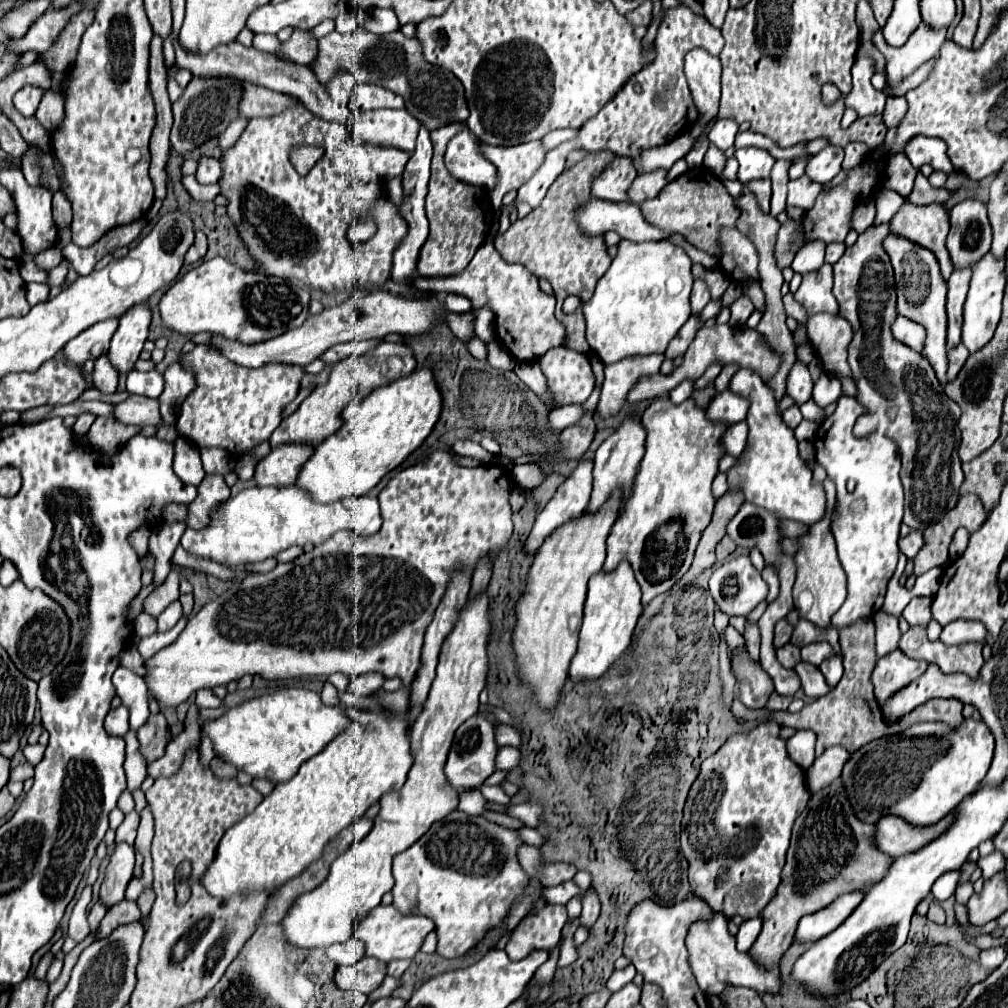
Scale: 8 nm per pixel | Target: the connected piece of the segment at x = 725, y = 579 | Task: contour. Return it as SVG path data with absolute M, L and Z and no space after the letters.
M741 555L723 563L709 579L709 591L723 613L729 617L747 617L767 597L767 583L751 565L749 557Z

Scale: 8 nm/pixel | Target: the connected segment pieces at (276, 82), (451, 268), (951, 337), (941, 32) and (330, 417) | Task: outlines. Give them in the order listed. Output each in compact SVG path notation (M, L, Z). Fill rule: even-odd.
M171 31L169 33L171 41L173 41L173 47L175 47L175 55L177 55L177 65L181 69L189 69L193 75L223 75L223 77L237 77L237 79L243 79L243 81L249 81L249 83L257 83L261 87L267 87L267 89L273 89L273 91L279 91L283 95L289 95L289 97L295 97L299 99L299 103L313 111L317 117L323 117L323 119L339 119L343 123L347 123L347 115L343 115L343 107L335 107L327 93L323 93L321 89L321 83L317 81L317 77L313 75L313 71L309 71L307 67L299 67L291 61L285 61L285 59L277 59L275 55L269 55L269 53L261 53L253 47L243 47L241 43L233 41L233 43L227 43L227 45L219 45L217 49L209 51L207 55L199 55L199 53L191 53L187 49L183 49L179 45L179 39L177 35Z
M451 123L447 127L431 131L433 161L431 161L429 193L427 193L427 203L425 203L425 211L429 219L429 237L425 245L421 247L419 261L417 261L417 271L423 277L435 277L435 275L445 277L445 275L461 273L461 269L469 265L475 251L485 241L485 227L481 227L481 221L487 217L487 213L491 213L489 191L477 185L457 181L443 163L445 145L449 143L453 135L459 133L459 129L463 129L463 123Z
M955 269L947 281L947 349L953 349L961 343L961 325L963 325L963 303L967 297L971 279L971 269Z
M921 23L909 37L909 41L903 47L889 47L885 43L882 29L873 36L873 43L883 57L887 59L887 85L893 87L901 83L905 77L909 77L917 67L921 67L931 57L937 57L943 41L945 41L947 29L933 29L927 23Z
M381 343L363 355L351 355L351 357L335 363L329 373L327 383L317 385L311 391L311 395L299 405L299 409L293 415L285 417L281 421L281 425L273 431L273 435L269 439L271 447L277 447L281 443L309 443L309 445L321 443L323 439L327 439L331 433L335 433L343 425L343 411L349 403L353 403L357 398L362 401L375 387L387 385L413 371L415 371L413 349L403 343ZM391 357L399 357L403 361L403 367L387 365L387 361Z

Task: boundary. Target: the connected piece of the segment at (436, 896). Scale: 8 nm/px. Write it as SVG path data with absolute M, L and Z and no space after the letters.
M453 811L443 821L433 823L431 829L415 845L403 851L407 855L399 853L393 859L393 905L401 909L401 913L419 913L433 919L439 941L437 953L447 959L461 957L471 947L475 947L487 931L499 927L513 901L525 891L529 879L517 859L519 845L523 845L523 841L517 831L491 823L485 817L471 817L463 811Z

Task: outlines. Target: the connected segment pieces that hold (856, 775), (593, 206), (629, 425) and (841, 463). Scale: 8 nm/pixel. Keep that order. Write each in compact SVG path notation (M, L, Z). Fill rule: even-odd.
M965 719L965 721L961 723L961 727L949 727L949 725L945 725L945 723L919 723L919 725L915 725L913 729L915 729L915 733L907 733L907 735L915 735L915 737L905 737L905 733L903 733L903 735L887 735L887 737L883 737L883 739L871 741L871 743L867 743L865 747L861 747L859 751L855 751L855 753L851 755L851 759L845 763L843 773L841 773L841 779L843 779L843 783L845 783L845 791L847 791L847 795L849 795L851 803L853 803L853 809L855 809L855 813L857 813L857 817L859 817L861 821L873 825L873 823L877 823L877 819L881 819L883 815L891 813L891 815L903 817L903 819L909 821L911 825L919 825L919 827L933 825L933 823L937 823L939 819L943 819L947 813L951 813L965 797L973 795L973 793L979 789L981 781L985 779L985 775L987 775L987 771L989 771L989 765L991 765L991 759L993 759L993 735L991 735L989 727L987 727L983 721Z
M591 199L587 205L577 209L577 223L589 235L617 231L623 239L633 243L661 241L671 237L671 231L663 231L649 225L633 203L611 203Z
M625 417L623 423L619 425L619 429L607 437L601 447L595 453L595 469L593 469L593 493L591 493L591 501L589 501L589 511L599 509L611 495L611 491L615 489L623 489L625 499L629 497L631 485L633 485L633 477L637 473L637 465L643 457L645 451L645 427L641 425L641 421L637 417Z
M843 395L837 409L821 425L815 435L815 459L827 469L837 485L839 517L831 530L841 553L841 565L849 577L849 595L841 609L833 615L833 627L853 625L861 617L873 617L883 606L887 581L893 577L899 549L900 527L904 514L904 490L899 469L901 457L897 445L883 435L855 437L853 425L865 407Z

